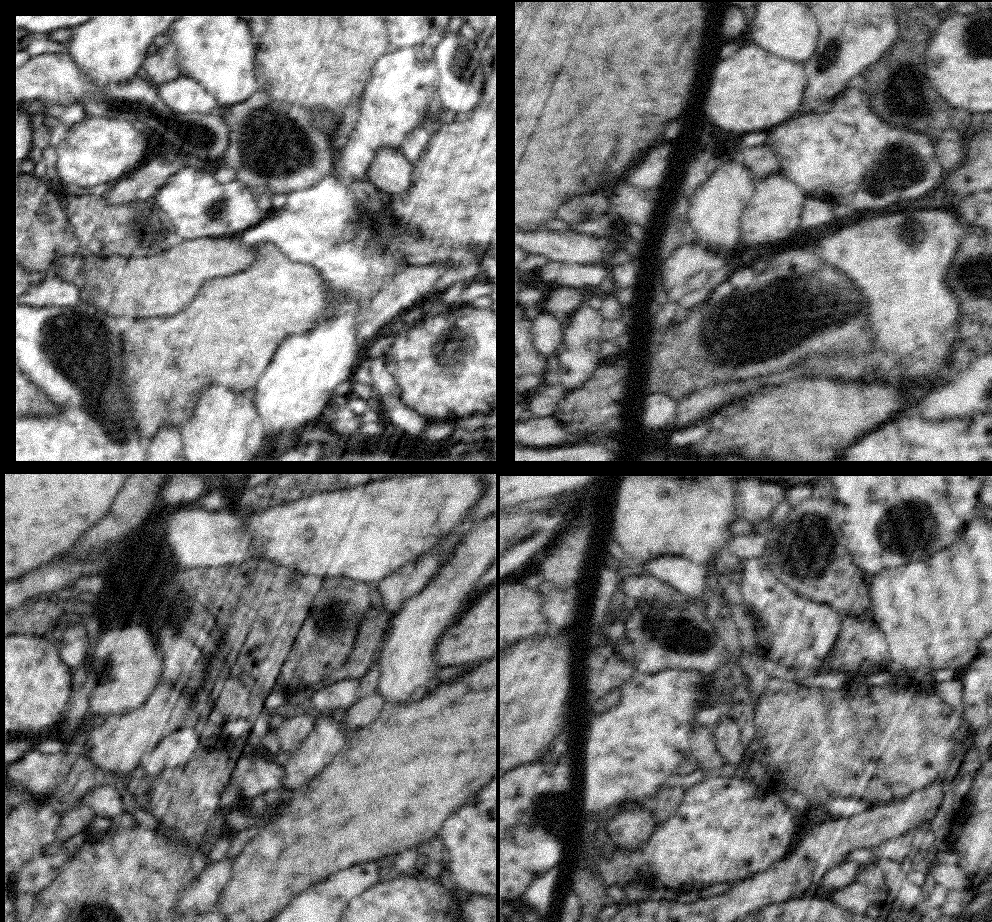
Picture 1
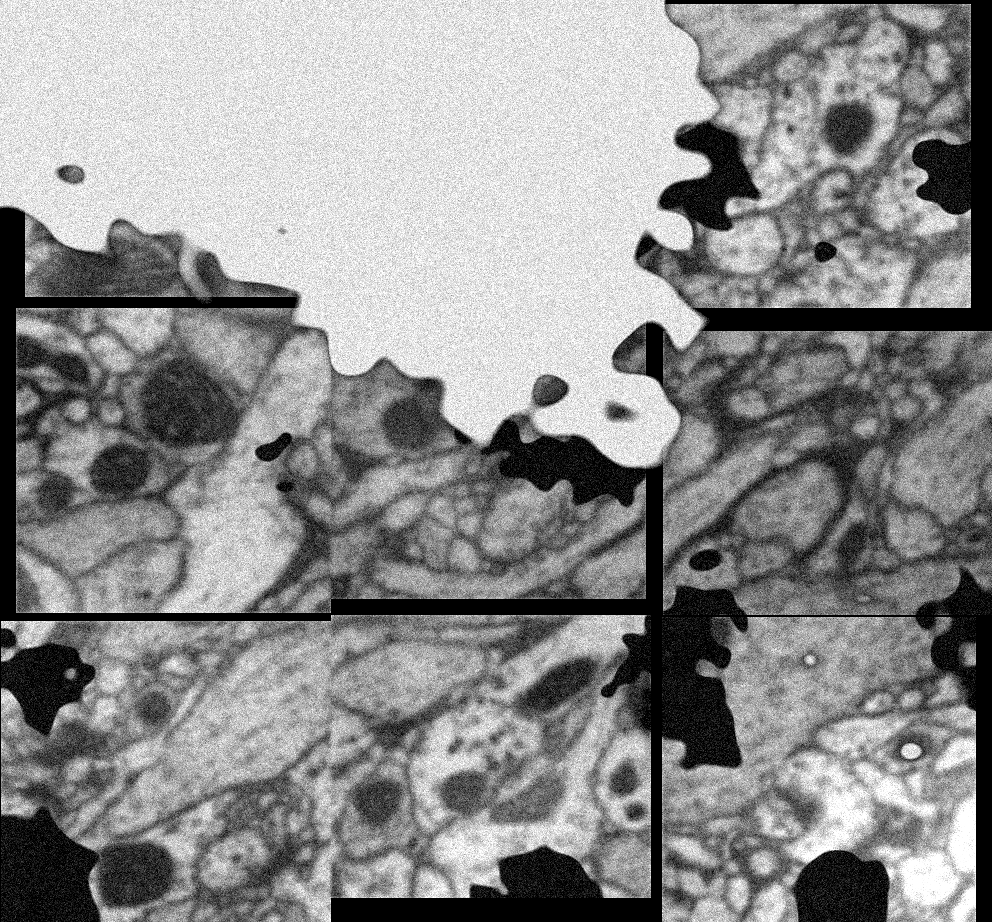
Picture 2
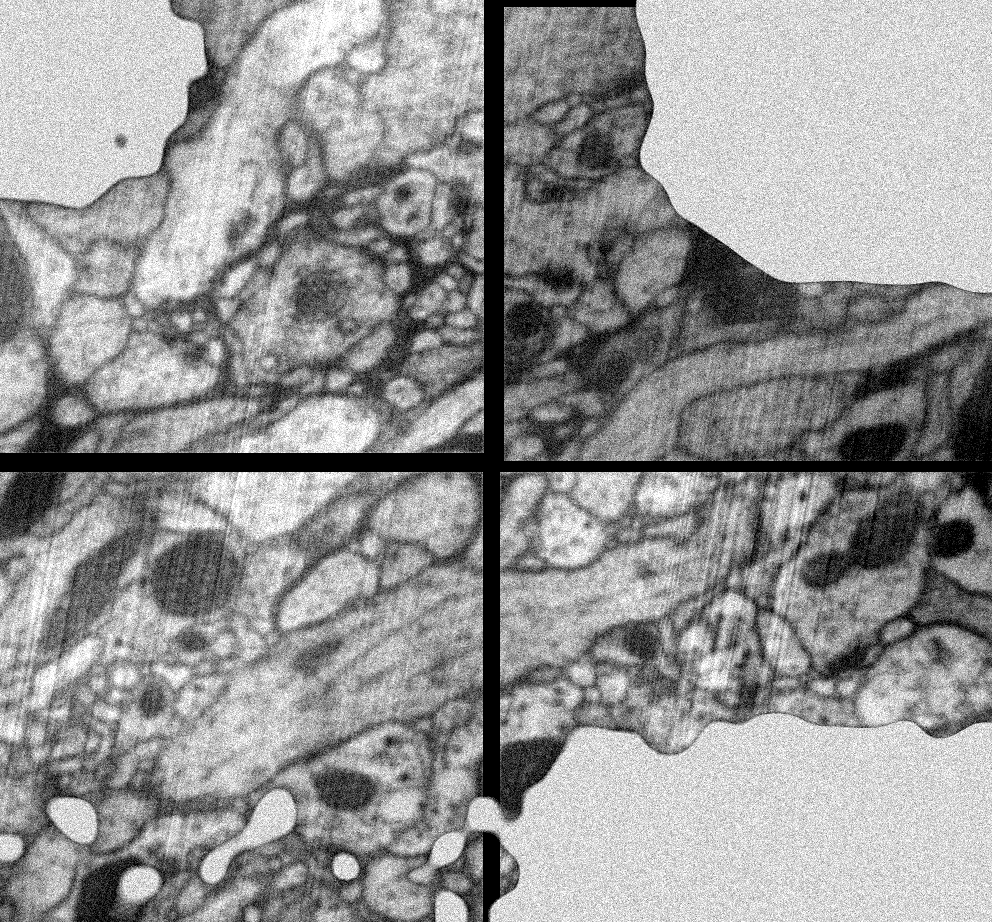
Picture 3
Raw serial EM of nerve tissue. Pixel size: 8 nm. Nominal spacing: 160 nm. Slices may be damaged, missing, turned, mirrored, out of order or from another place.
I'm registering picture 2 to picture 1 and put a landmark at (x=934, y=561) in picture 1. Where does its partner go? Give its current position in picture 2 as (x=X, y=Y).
(x=499, y=818)

